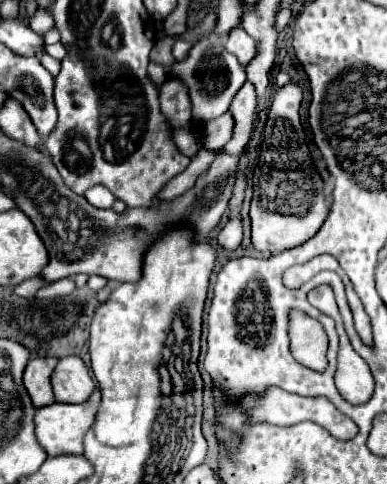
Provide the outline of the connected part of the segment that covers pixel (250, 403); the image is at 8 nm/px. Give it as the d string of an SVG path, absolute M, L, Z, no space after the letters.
M268 388L268 392L264 392L264 396L246 396L244 406L248 408L248 414L252 420L268 420L270 424L276 424L276 426L288 426L288 424L296 424L302 420L312 420L312 422L324 426L334 438L350 440L356 436L356 424L348 416L344 416L340 410L336 410L328 398L320 398L320 396L302 398L296 394L288 394L280 388Z

